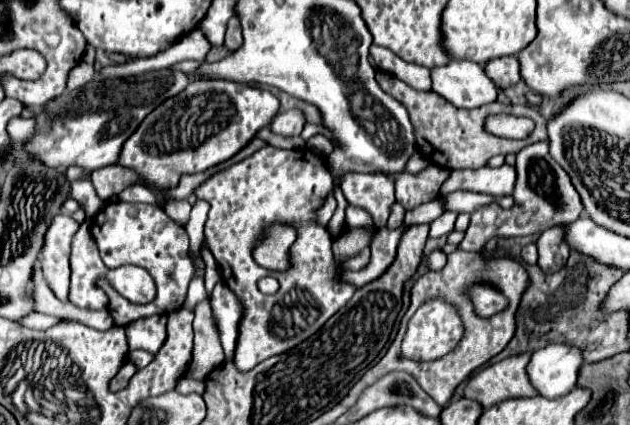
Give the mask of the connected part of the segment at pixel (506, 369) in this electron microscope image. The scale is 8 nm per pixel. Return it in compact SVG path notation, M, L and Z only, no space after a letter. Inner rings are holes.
M523 352L479 370L465 386L465 398L477 400L483 408L491 408L509 398L535 396L537 390L527 376L529 360L531 352Z

